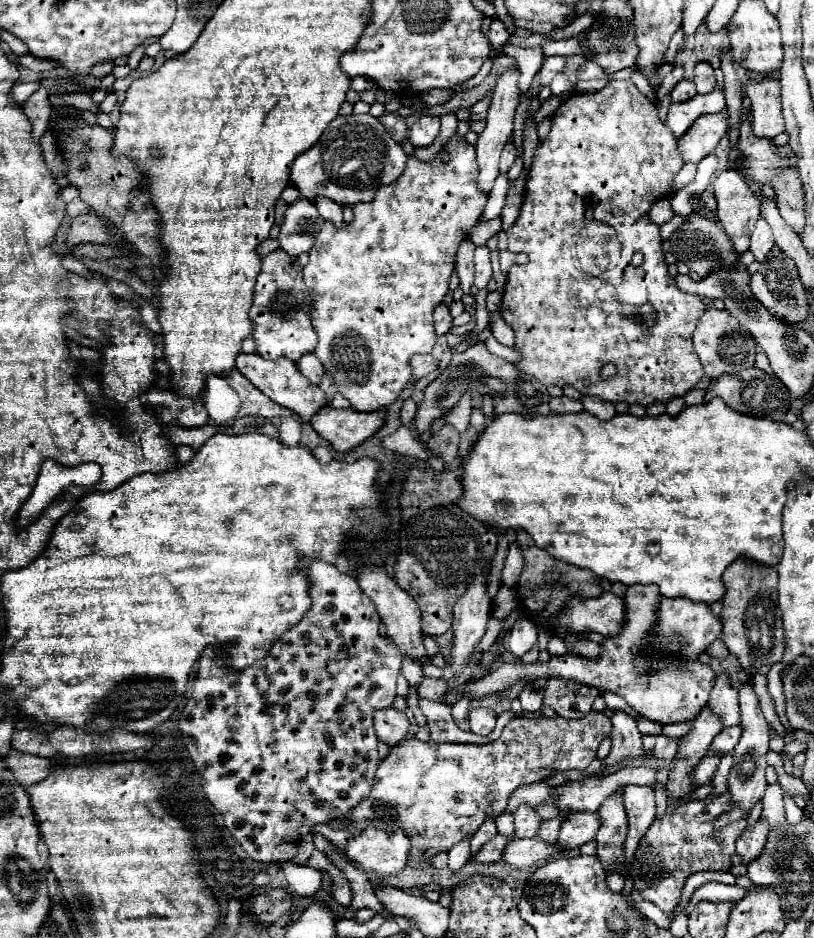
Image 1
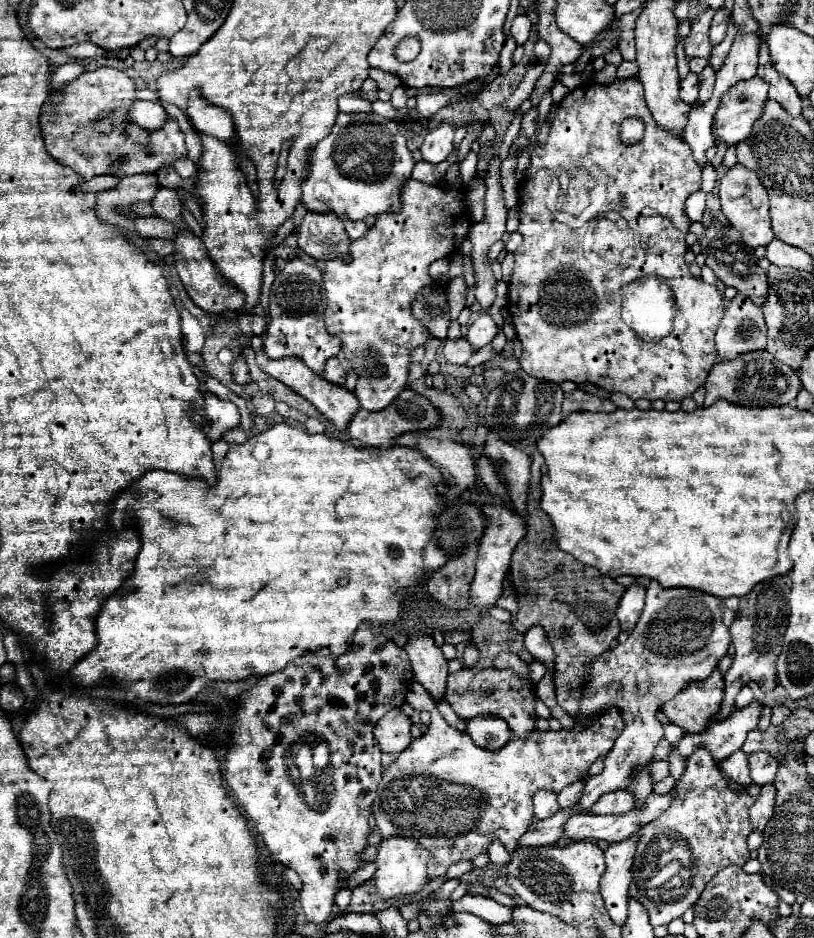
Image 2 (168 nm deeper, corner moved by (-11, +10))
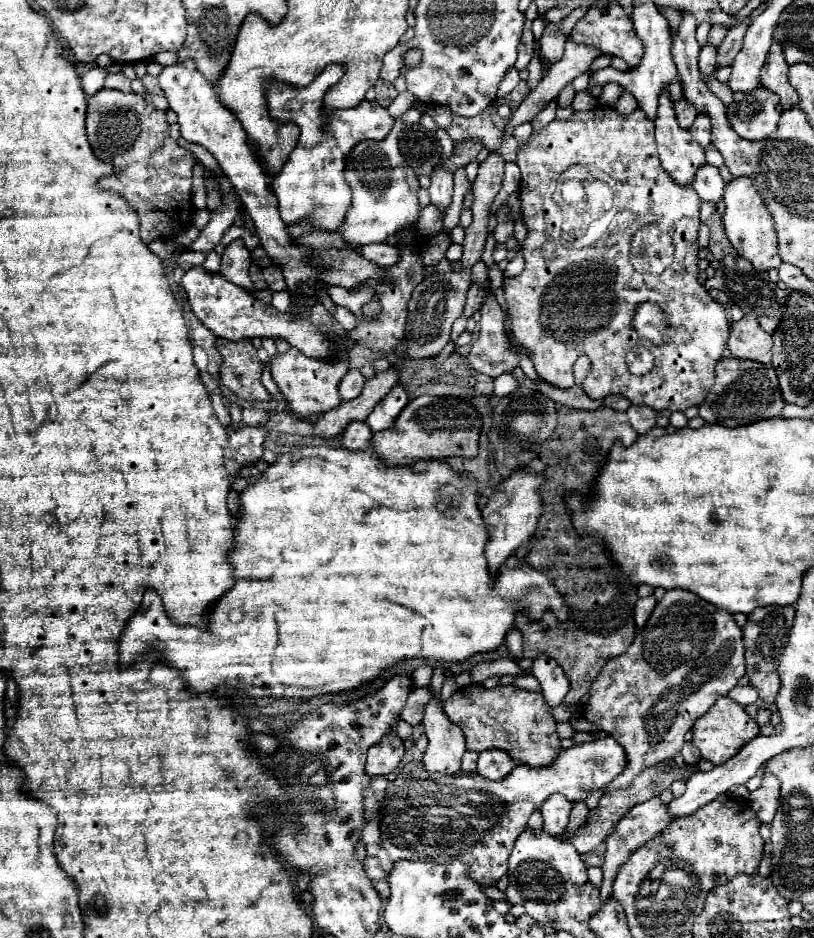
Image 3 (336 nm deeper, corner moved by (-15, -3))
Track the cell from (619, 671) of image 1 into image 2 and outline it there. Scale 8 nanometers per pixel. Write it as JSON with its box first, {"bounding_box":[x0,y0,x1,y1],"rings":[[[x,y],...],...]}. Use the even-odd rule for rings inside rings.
{"bounding_box":[662,668,724,734],"rings":[[[716,668],[712,672],[712,676],[708,676],[706,680],[696,680],[696,682],[688,682],[670,702],[666,702],[662,708],[664,708],[664,714],[668,716],[670,722],[678,724],[680,728],[684,728],[688,734],[696,734],[696,732],[702,732],[704,726],[708,724],[708,720],[718,712],[720,704],[722,704],[722,698],[724,698],[724,676],[720,674],[720,670]]]}

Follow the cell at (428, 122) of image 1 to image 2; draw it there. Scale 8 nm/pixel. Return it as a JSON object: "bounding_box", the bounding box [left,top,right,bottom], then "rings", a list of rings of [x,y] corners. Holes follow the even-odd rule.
{"bounding_box":[420,122,454,162],"rings":[[[440,122],[426,134],[424,144],[420,146],[422,158],[428,162],[444,162],[454,148],[454,126]]]}

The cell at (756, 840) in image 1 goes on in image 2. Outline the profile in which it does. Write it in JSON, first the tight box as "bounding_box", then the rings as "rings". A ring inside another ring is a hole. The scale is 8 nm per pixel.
{"bounding_box":[750,784,776,832],"rings":[[[772,784],[762,786],[762,794],[754,802],[754,806],[750,808],[750,824],[754,830],[762,832],[764,826],[768,824],[768,820],[774,812],[774,798],[776,798],[776,788]]]}

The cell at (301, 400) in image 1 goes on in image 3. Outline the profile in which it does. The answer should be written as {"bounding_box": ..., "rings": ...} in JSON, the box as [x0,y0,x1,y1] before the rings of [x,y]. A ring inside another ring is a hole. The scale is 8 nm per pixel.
{"bounding_box":[342,423,372,451],"rings":[[[352,423],[352,427],[348,427],[348,431],[344,431],[342,435],[342,445],[352,451],[370,449],[372,445],[370,441],[372,441],[372,431],[366,423]]]}

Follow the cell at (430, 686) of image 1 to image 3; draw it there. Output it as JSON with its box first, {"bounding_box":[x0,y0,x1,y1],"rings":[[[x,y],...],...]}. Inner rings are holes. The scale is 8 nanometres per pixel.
{"bounding_box":[444,685,562,767],"rings":[[[468,685],[444,701],[444,713],[462,729],[468,751],[482,753],[488,749],[502,749],[516,763],[528,767],[548,767],[562,751],[552,707],[546,705],[542,693],[532,693],[514,685],[498,685],[494,689]]]}

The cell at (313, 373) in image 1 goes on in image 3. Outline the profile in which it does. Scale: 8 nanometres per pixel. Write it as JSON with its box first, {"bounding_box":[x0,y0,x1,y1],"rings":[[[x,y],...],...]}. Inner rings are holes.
{"bounding_box":[340,369,364,401],"rings":[[[350,369],[348,375],[344,375],[344,379],[340,381],[340,397],[344,401],[356,399],[356,397],[360,397],[362,387],[364,387],[364,377],[362,377],[360,369]]]}

